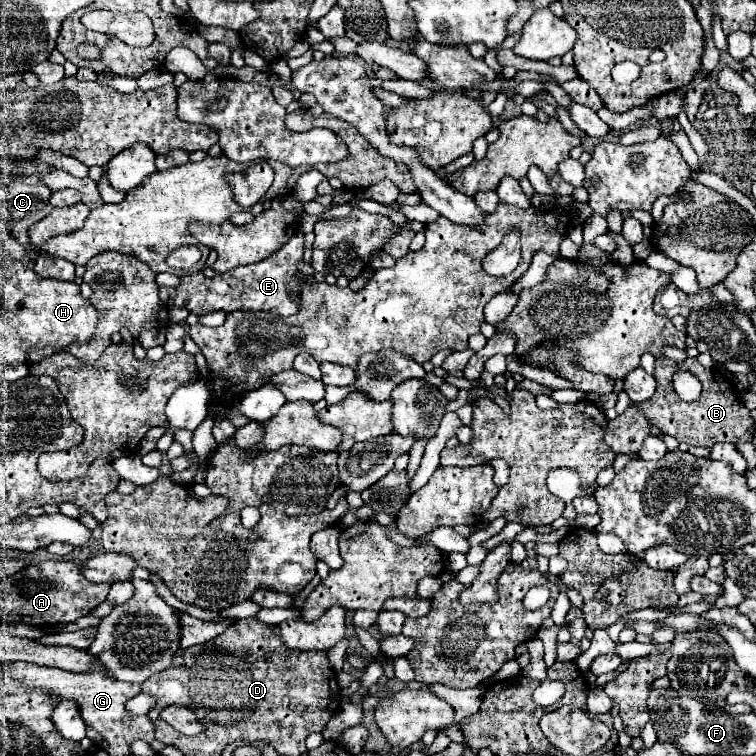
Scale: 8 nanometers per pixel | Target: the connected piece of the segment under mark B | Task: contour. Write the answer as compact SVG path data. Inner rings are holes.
M658 359L656 361L656 393L648 403L640 403L640 411L646 415L646 419L656 425L662 433L676 437L678 441L684 441L688 445L702 445L702 447L712 447L714 443L720 441L752 441L752 435L748 429L754 427L754 421L750 417L750 411L744 407L740 401L734 385L724 379L724 375L718 369L706 369L702 367L696 359L686 359L684 363L672 363L670 359ZM676 371L690 371L702 381L702 395L692 401L680 401L676 397L676 391L672 387L672 375Z

